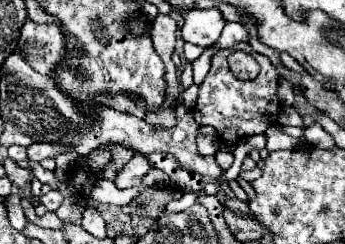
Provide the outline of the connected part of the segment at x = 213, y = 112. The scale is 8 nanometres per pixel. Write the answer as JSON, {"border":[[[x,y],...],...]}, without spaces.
{"border":[[[234,48],[220,50],[218,54],[214,54],[212,68],[206,74],[204,82],[200,84],[198,102],[194,106],[194,118],[196,118],[196,122],[200,126],[204,126],[204,124],[212,126],[222,142],[236,144],[242,138],[248,138],[248,136],[254,136],[254,134],[262,134],[270,126],[270,122],[274,120],[272,114],[276,114],[278,112],[276,108],[280,108],[280,100],[276,96],[280,74],[270,64],[270,60],[266,56],[250,52],[256,58],[256,62],[260,64],[260,74],[256,76],[256,80],[250,80],[250,82],[238,80],[228,70],[226,58],[228,58],[230,50],[234,50]]]}

